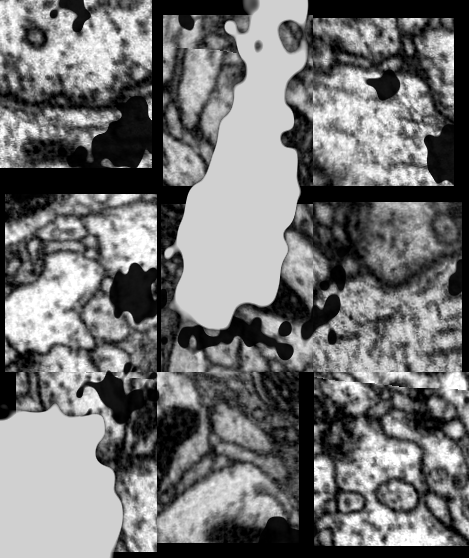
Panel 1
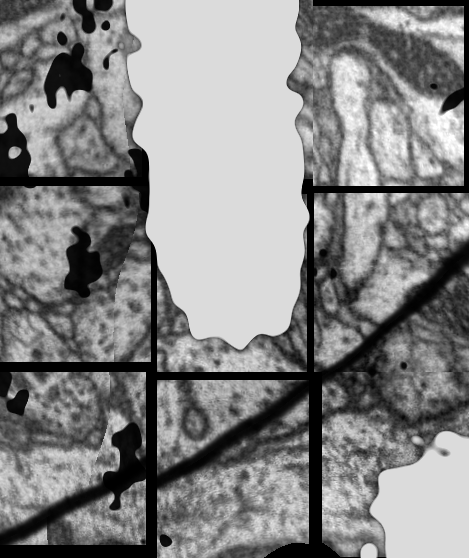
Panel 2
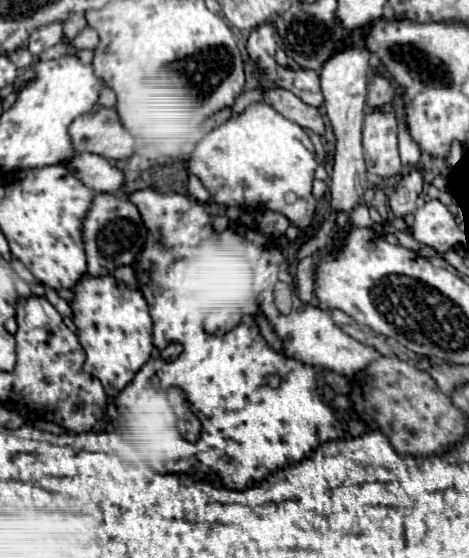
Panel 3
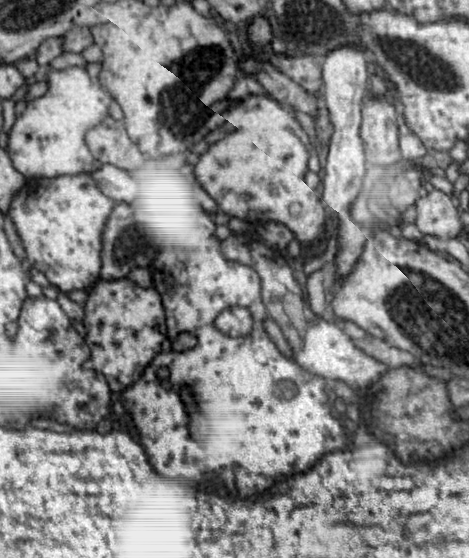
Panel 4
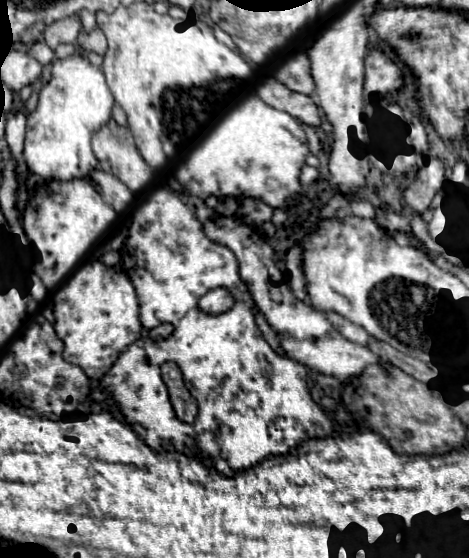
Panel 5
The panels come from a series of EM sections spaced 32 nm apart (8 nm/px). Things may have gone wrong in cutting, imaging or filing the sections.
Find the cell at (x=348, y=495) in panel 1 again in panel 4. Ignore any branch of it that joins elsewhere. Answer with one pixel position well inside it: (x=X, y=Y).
(x=186, y=342)

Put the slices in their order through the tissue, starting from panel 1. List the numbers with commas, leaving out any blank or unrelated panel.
1, 2, 4, 3, 5

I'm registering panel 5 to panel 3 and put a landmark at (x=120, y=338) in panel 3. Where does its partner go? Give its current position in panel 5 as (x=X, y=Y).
(x=105, y=322)

